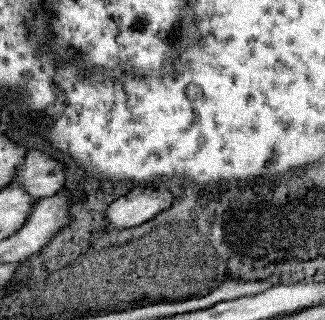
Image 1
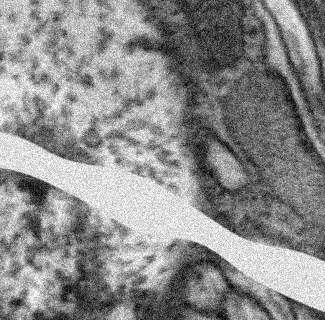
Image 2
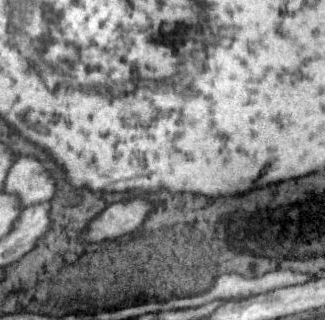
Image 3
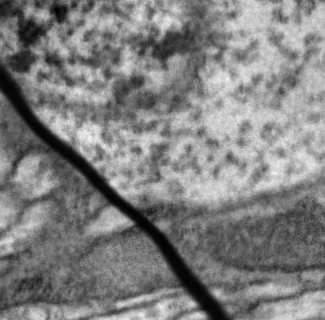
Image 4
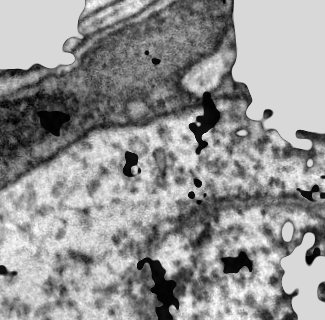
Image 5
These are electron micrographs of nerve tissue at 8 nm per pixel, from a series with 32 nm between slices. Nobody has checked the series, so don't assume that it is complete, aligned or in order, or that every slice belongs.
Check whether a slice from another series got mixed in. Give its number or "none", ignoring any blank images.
none

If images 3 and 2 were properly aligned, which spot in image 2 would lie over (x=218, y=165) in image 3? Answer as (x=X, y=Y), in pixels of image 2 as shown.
(x=156, y=100)

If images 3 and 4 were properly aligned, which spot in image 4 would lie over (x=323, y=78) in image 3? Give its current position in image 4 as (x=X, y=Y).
(x=314, y=86)

